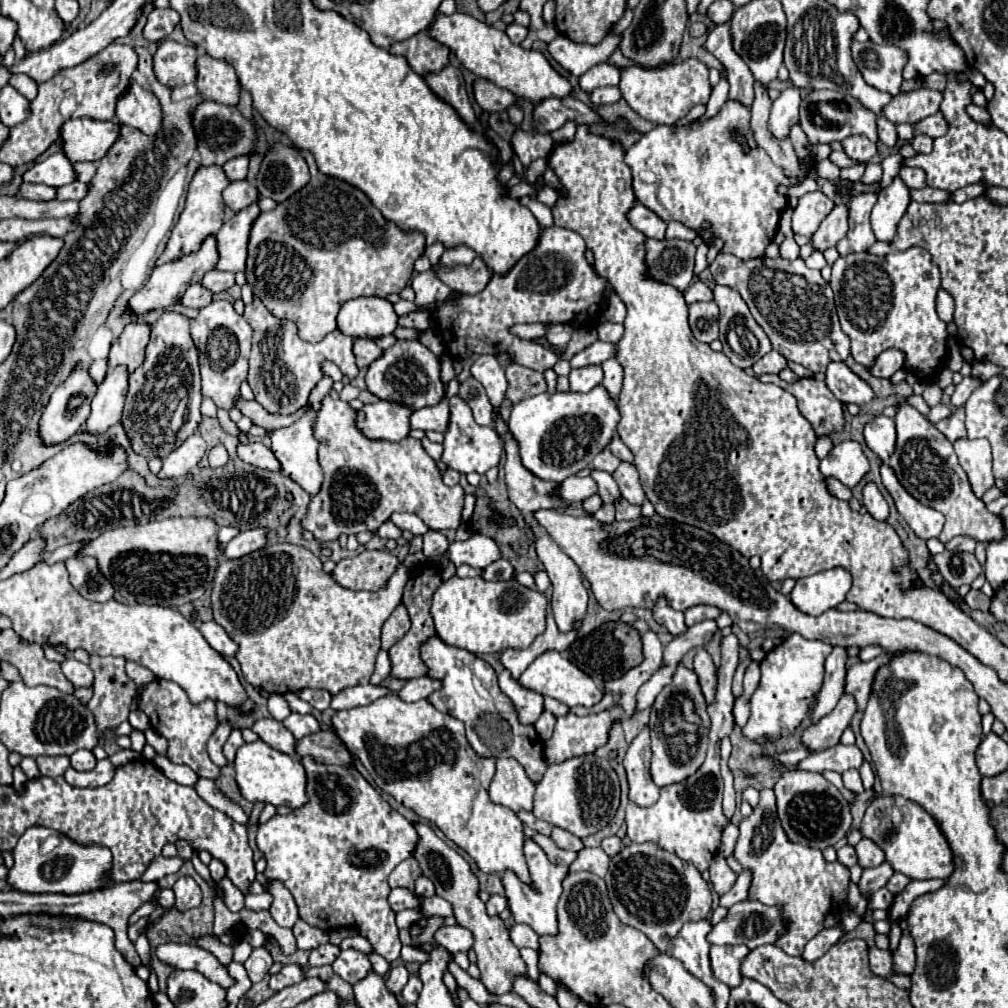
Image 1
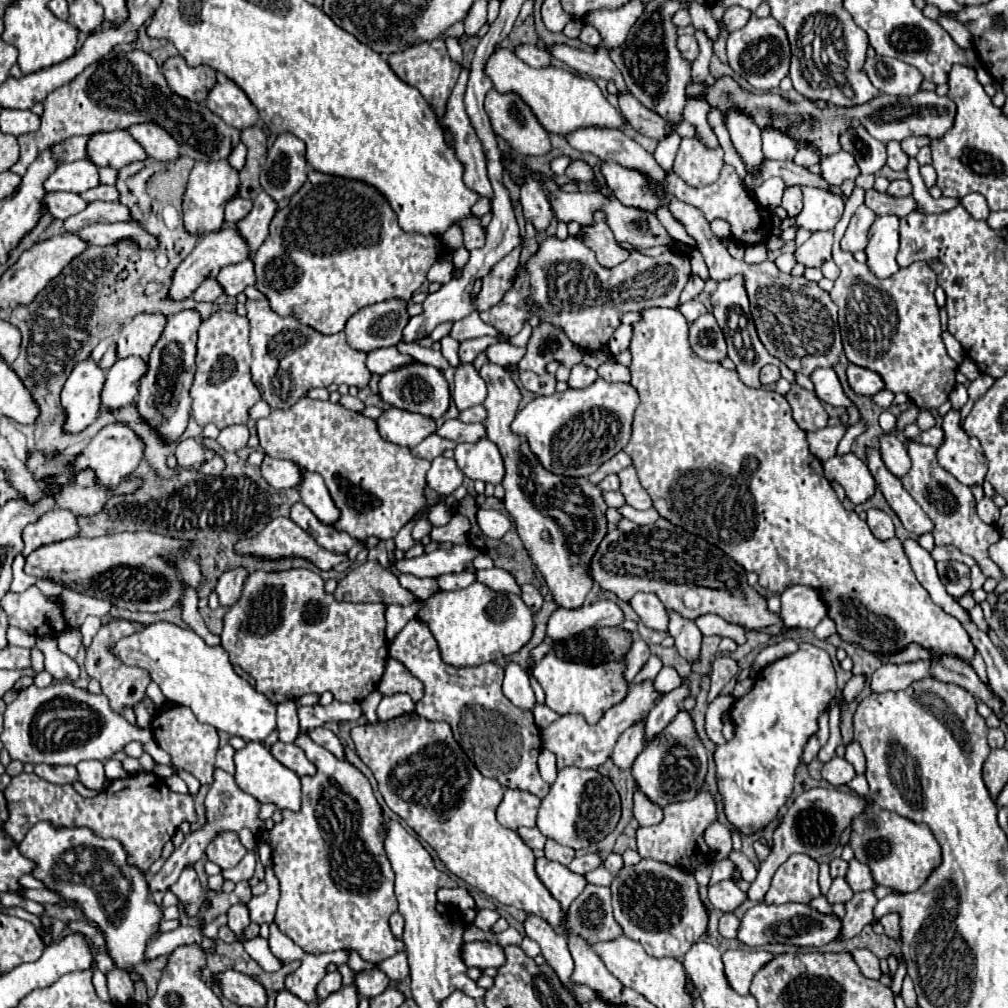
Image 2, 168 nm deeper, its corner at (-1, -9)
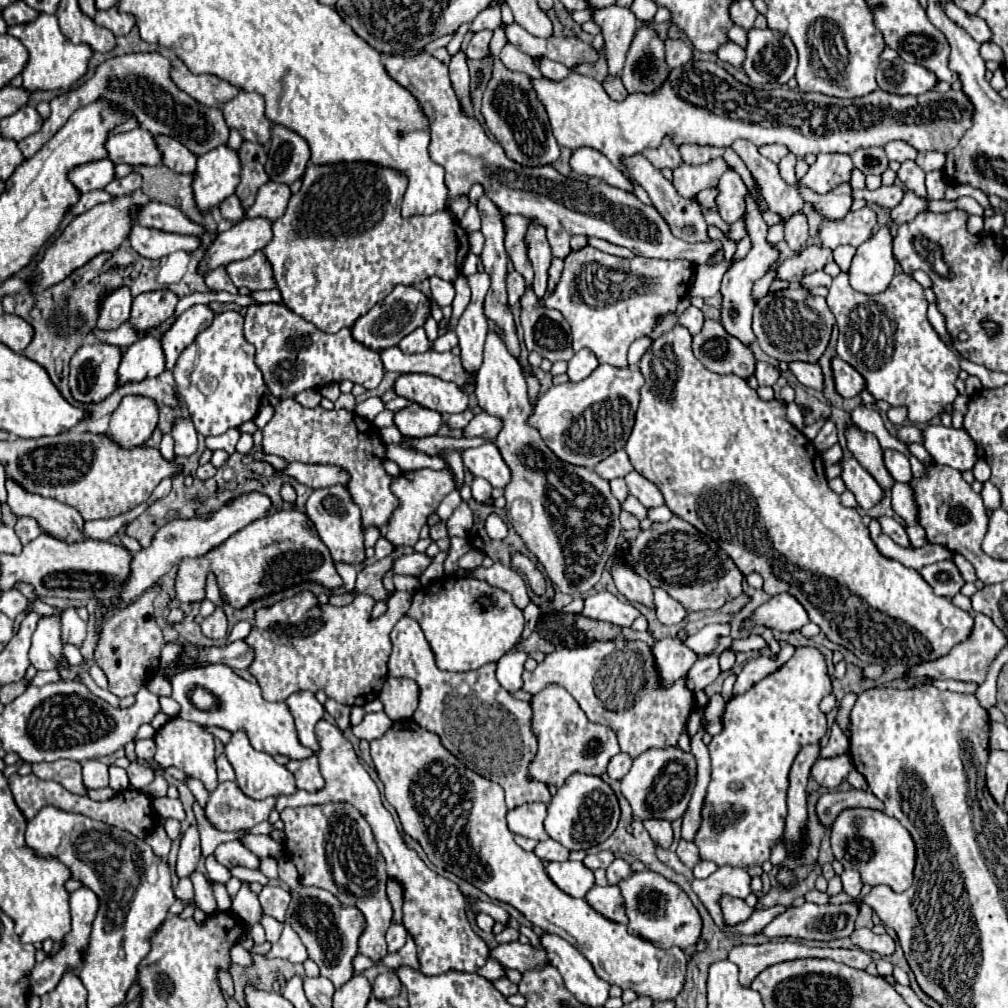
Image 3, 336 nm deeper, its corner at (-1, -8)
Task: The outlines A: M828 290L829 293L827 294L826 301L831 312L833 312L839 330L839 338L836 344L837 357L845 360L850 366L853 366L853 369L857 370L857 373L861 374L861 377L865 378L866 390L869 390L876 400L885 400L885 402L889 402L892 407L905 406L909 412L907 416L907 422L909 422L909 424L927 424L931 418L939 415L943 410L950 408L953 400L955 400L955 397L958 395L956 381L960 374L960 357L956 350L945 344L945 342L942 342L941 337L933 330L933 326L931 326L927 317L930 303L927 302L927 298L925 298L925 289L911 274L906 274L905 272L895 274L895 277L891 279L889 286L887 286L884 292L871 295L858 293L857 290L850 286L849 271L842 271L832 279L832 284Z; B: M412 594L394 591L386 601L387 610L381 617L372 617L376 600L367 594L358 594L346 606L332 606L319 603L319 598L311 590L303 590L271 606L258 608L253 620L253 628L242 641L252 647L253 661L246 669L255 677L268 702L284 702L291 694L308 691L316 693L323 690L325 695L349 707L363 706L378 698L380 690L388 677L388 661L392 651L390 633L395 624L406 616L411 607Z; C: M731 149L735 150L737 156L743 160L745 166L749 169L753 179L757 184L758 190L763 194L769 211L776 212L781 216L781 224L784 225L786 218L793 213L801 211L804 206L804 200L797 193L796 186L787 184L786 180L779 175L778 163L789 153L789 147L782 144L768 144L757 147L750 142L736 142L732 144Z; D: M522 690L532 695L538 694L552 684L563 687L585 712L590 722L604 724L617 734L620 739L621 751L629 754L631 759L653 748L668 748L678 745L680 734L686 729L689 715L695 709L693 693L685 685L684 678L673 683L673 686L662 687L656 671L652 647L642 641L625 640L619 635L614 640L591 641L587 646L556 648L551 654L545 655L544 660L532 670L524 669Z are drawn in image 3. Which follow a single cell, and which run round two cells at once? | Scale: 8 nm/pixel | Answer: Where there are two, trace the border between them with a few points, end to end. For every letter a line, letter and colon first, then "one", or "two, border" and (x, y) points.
A: one
B: one
C: two, border (758, 147), (757, 149), (762, 155), (776, 164)
D: one

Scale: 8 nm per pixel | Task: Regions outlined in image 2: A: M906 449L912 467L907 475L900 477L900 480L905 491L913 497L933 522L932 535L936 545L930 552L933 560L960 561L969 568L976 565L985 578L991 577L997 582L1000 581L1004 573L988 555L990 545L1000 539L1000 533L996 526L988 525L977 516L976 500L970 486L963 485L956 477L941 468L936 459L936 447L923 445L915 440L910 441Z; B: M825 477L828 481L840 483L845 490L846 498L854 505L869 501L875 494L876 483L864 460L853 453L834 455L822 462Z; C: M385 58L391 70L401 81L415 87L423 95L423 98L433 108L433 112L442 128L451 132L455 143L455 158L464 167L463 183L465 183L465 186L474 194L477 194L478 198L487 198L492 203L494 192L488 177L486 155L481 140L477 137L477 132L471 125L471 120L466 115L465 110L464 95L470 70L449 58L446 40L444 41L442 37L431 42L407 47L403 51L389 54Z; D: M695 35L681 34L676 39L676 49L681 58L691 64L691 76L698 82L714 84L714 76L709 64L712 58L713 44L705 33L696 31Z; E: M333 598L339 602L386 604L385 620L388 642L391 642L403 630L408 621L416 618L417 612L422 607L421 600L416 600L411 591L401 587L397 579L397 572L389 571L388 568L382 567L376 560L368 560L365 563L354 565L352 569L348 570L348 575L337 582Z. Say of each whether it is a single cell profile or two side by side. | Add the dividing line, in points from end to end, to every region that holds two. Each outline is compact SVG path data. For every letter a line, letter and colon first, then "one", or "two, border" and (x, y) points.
A: two, border (936, 546), (953, 544), (967, 554), (975, 564)
B: one
C: two, border (462, 67), (446, 101), (445, 110), (437, 117)
D: two, border (694, 35), (698, 44), (698, 52), (692, 64)
E: two, border (415, 599), (406, 605), (395, 603), (387, 605)

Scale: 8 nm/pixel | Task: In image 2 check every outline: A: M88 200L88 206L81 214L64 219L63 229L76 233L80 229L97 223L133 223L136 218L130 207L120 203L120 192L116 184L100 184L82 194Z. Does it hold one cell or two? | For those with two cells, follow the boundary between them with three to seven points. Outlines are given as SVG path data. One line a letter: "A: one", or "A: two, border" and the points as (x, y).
A: two, border (118, 200), (93, 200), (88, 203)

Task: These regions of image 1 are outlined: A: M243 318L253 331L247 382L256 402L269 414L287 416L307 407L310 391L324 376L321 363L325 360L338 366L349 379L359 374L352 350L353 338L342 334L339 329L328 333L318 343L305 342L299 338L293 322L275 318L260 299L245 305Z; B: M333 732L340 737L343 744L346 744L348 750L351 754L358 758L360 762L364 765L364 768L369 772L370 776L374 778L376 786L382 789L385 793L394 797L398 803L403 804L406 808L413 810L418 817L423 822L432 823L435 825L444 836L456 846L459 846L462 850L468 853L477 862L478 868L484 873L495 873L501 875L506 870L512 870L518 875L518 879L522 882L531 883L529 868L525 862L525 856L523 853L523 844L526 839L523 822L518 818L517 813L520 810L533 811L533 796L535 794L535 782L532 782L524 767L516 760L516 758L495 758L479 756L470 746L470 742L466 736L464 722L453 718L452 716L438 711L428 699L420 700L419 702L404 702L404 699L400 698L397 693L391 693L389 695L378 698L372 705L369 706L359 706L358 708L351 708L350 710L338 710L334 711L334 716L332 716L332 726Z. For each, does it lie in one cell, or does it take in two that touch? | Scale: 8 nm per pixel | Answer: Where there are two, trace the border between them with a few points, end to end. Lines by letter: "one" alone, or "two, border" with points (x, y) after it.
A: one
B: two, border (495, 759), (494, 772), (488, 786), (489, 797), (494, 802), (501, 803), (516, 813)

